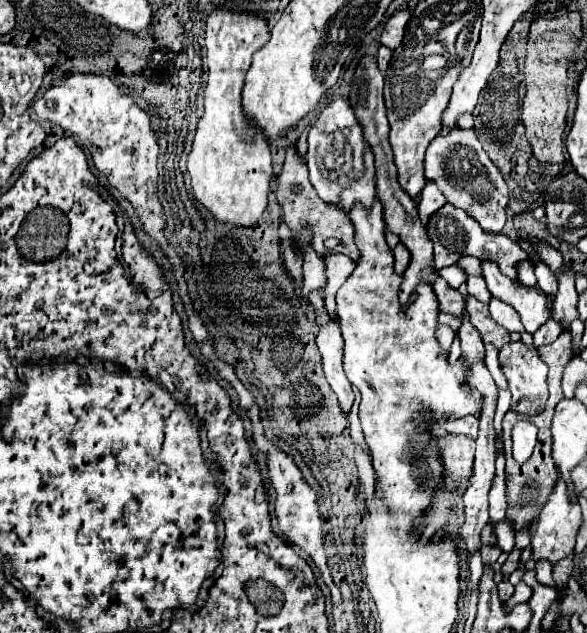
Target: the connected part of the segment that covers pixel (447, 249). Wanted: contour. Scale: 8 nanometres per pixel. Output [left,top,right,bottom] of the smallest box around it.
[426,203,528,279]

